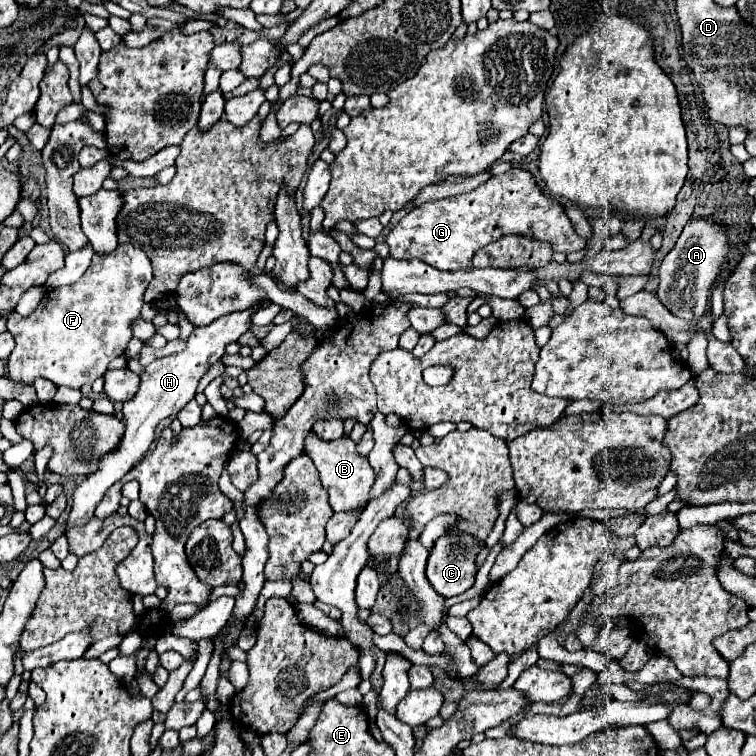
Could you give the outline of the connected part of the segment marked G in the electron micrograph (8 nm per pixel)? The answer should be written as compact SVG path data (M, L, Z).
M521 168L491 176L471 192L425 202L405 214L389 232L387 244L397 260L423 260L437 270L473 270L475 250L497 242L505 234L523 234L553 244L555 252L577 252L585 248L585 240L573 230L571 220L557 200L545 198L535 178Z

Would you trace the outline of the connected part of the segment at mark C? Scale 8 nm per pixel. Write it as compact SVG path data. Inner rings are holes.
M439 538L429 552L427 580L443 598L463 594L475 582L475 554L477 546L473 542L445 542L445 538Z

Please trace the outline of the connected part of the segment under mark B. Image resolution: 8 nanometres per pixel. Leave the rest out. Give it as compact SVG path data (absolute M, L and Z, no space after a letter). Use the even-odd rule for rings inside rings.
M315 432L305 436L305 454L313 460L315 468L321 474L321 484L329 492L329 502L335 512L353 510L369 502L369 486L373 484L373 468L367 458L355 450L355 444L349 436L337 440L323 440Z

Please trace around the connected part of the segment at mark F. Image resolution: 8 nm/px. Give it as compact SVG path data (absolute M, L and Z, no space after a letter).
M119 244L109 254L95 254L89 270L69 286L59 286L47 290L41 298L41 306L23 318L17 312L11 312L7 320L7 330L15 336L15 350L7 358L7 378L13 382L33 384L35 378L47 378L55 386L81 388L83 384L93 384L101 374L105 374L109 362L121 356L133 338L133 322L139 316L141 306L145 304L143 294L153 280L151 264L147 254L133 244Z

